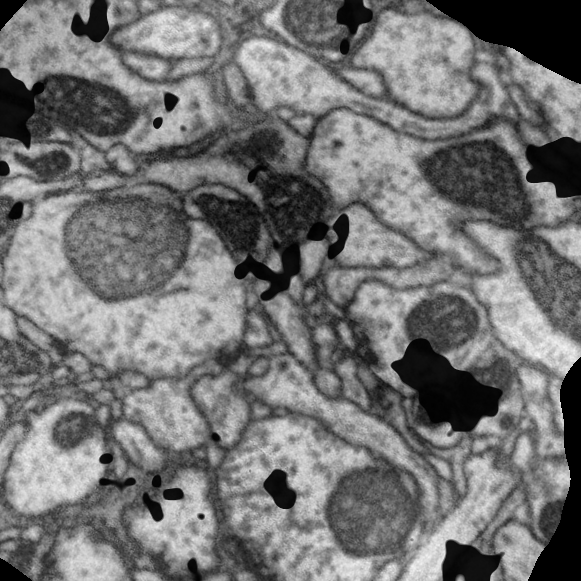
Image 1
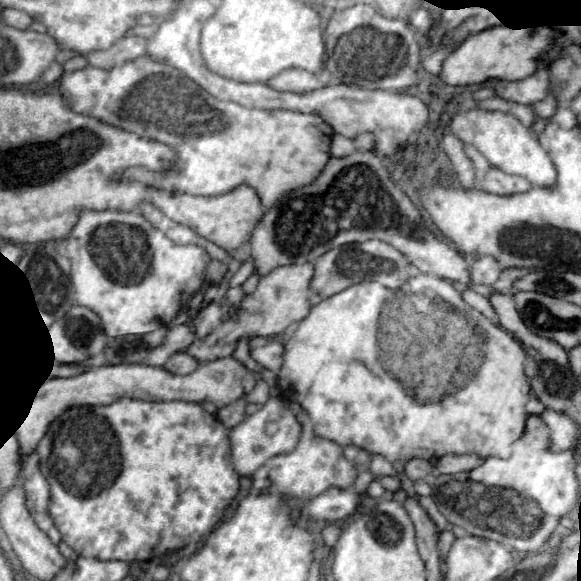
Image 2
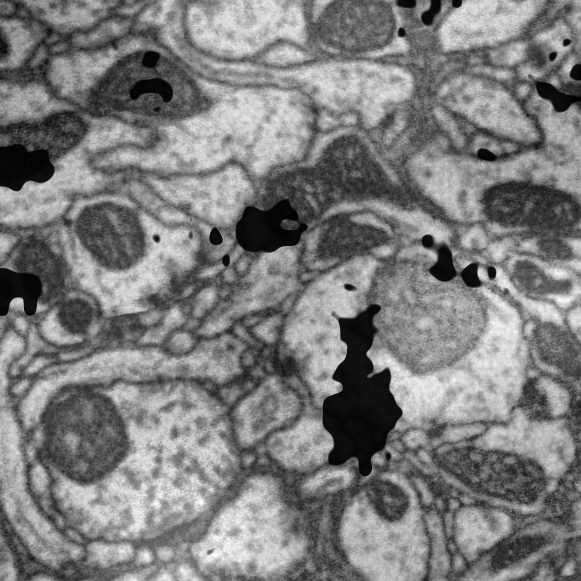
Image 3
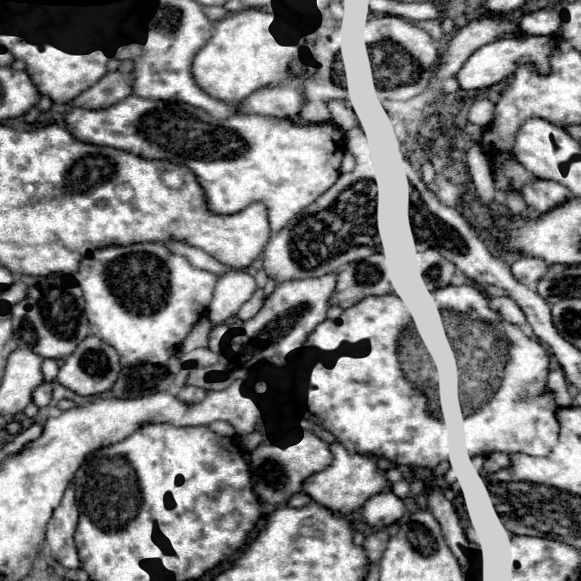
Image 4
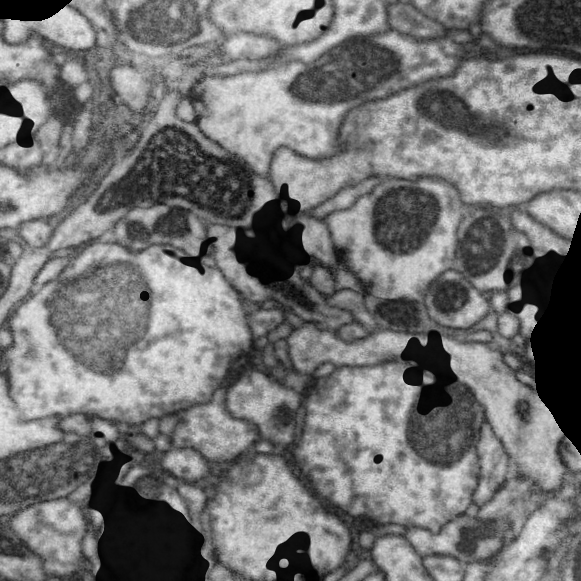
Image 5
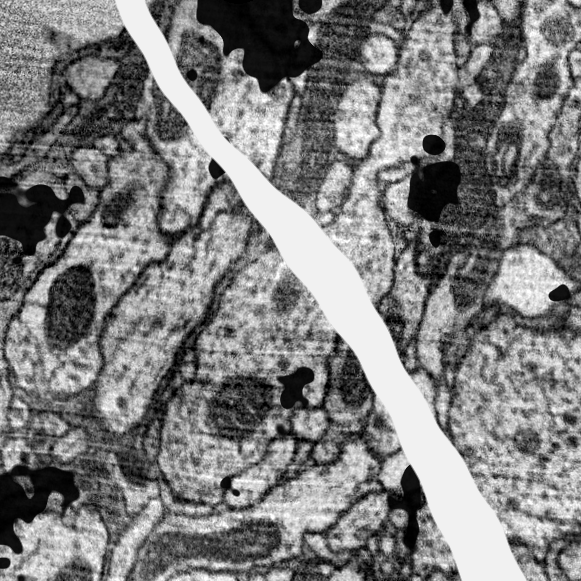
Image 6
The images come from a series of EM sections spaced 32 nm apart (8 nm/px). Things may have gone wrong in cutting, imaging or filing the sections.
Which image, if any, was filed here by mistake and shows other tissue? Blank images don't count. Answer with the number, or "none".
6

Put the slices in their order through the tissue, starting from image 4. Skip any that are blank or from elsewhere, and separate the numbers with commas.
4, 5, 2, 3, 1

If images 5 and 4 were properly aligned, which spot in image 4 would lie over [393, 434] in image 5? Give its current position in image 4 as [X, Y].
[158, 498]

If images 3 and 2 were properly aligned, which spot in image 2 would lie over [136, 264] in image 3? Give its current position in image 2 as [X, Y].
[143, 283]

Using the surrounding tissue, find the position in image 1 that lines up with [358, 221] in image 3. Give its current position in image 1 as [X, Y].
[228, 195]

